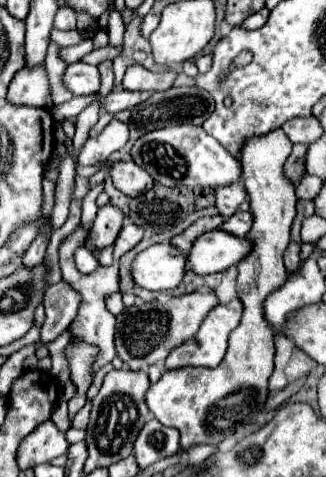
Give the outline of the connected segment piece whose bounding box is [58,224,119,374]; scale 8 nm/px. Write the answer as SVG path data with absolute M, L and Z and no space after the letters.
M80 224L62 244L60 244L60 250L58 250L58 262L60 262L60 270L62 270L62 280L64 282L68 282L80 296L82 296L82 302L80 302L80 310L78 310L78 316L72 320L72 324L68 326L68 332L70 332L70 342L84 342L84 344L90 344L90 346L96 346L98 350L100 350L100 354L96 354L96 370L92 370L92 374L94 372L98 372L104 364L110 364L112 362L112 358L116 356L116 348L114 348L114 326L116 326L116 318L108 312L108 308L106 308L106 304L104 304L104 298L106 296L110 296L110 294L114 294L114 292L119 291L119 268L117 263L114 263L112 266L98 266L98 268L89 275L80 274L78 272L78 268L76 268L76 262L74 262L74 252L84 244L84 238L88 236L88 230Z

